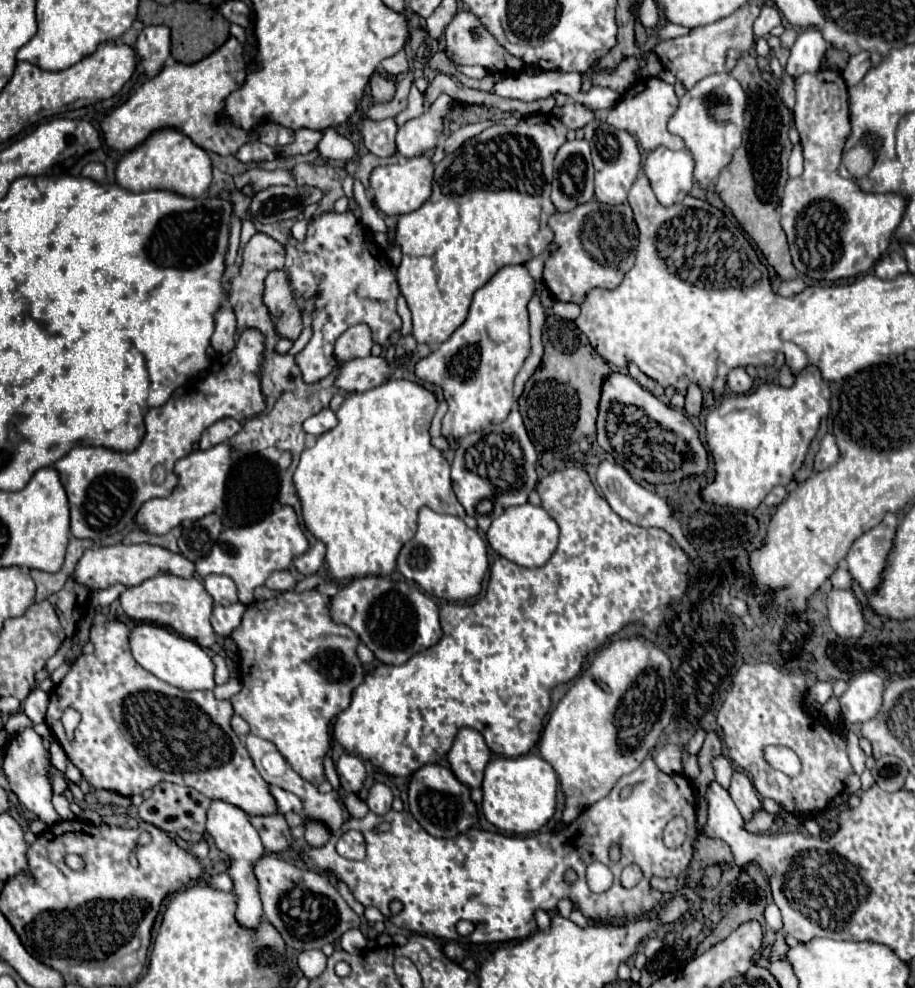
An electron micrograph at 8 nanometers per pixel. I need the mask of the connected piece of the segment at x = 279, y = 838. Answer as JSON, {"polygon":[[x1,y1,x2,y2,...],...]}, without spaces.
{"polygon":[[274,812,270,816,248,816,248,820,258,830,262,844,268,852,282,852,290,846,292,836,280,812]]}

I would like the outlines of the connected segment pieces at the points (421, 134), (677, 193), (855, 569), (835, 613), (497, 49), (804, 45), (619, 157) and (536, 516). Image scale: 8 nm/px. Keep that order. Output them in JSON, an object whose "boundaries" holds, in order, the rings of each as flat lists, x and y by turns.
{"boundaries":[[[440,94,438,100,422,116,412,118,400,126,396,134,398,154,404,158,414,158,432,150,442,134,442,120,450,106,452,98,448,94]],[[656,148,644,162,644,172,660,204,670,206,682,202,694,184,694,158,690,150]],[[888,512,882,524,864,532,846,554,848,572,866,594,874,594,882,584,882,574,888,566,888,556,894,548,896,528,898,518,896,514]],[[832,588,828,592,826,604,828,604,828,620,836,634,840,634,842,638,856,638,864,632,866,620,852,590]],[[470,10,458,12,452,18,452,22,446,26,446,46,460,64,476,64,476,66,482,66,484,70,488,70,490,74,516,76,524,68,522,60,514,60,514,64,512,64,512,56,504,50,504,46,498,44,496,36,490,34,488,28,480,22,480,18,476,14,472,14]],[[806,28,798,34,794,46,790,48,790,58,786,72,796,78,804,72,816,72,822,64,822,56,828,48,828,42,816,28]],[[600,122,590,140,590,148,592,148,592,162,594,162,594,172,596,172,594,174,596,200,610,206,622,204,642,168,642,158,640,158,636,140,626,130,616,130,614,126]],[[530,502,522,506,510,506,504,510,500,518,496,518,488,530,488,542,490,546,504,558,516,562,524,568,538,568,548,562,548,558,554,554,558,546,558,524,556,520,542,508,534,506]]]}

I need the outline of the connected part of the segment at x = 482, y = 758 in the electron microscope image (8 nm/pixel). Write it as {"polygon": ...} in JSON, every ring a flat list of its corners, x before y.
{"polygon":[[462,728,448,752,448,762,460,782,464,782,468,788,478,788,490,756,492,754,482,734,474,728]]}

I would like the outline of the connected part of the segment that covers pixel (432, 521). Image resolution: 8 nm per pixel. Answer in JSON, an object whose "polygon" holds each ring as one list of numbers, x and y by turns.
{"polygon":[[420,508,420,526,416,536,406,542,398,554,398,570,406,580,416,582,422,590,444,600,464,600,476,596,488,570,488,548,480,534,464,524,458,516,438,514]]}

